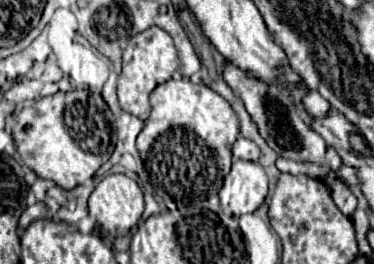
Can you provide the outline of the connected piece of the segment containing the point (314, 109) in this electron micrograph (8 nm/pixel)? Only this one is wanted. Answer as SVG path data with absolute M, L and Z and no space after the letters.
M309 91L309 95L303 99L303 105L305 105L309 117L313 117L313 119L325 117L325 113L331 109L329 101L325 101L317 91Z

